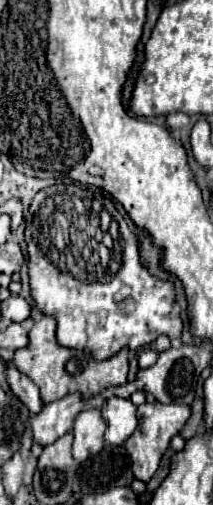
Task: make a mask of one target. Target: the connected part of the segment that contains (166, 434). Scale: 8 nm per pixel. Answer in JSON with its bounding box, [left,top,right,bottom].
[129,402,191,482]

